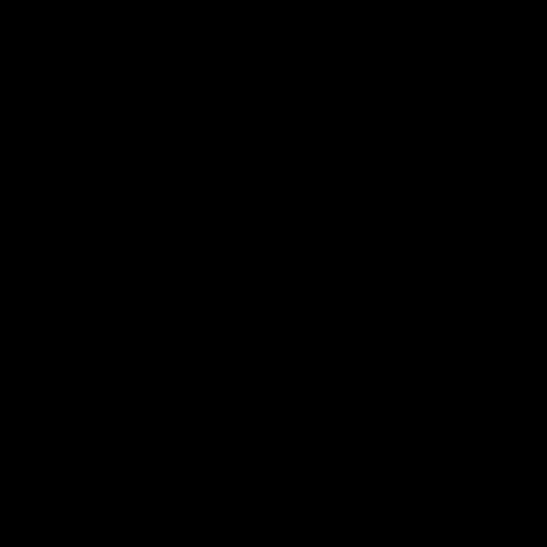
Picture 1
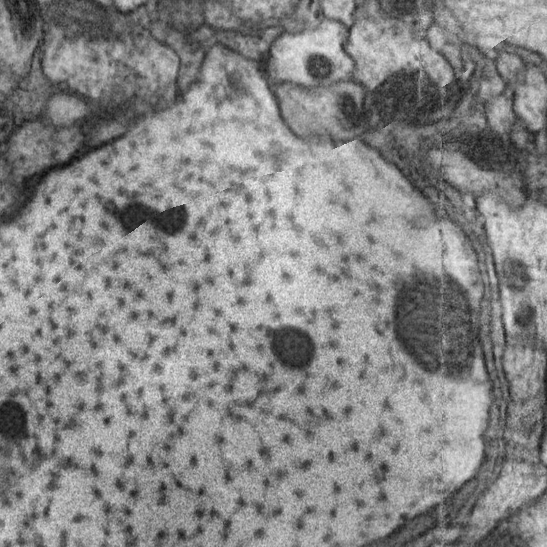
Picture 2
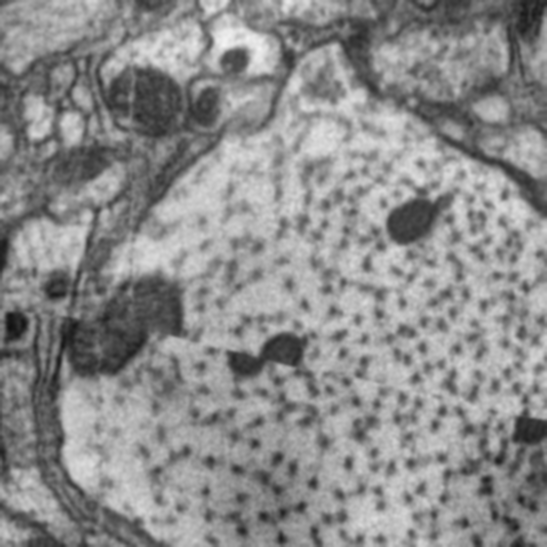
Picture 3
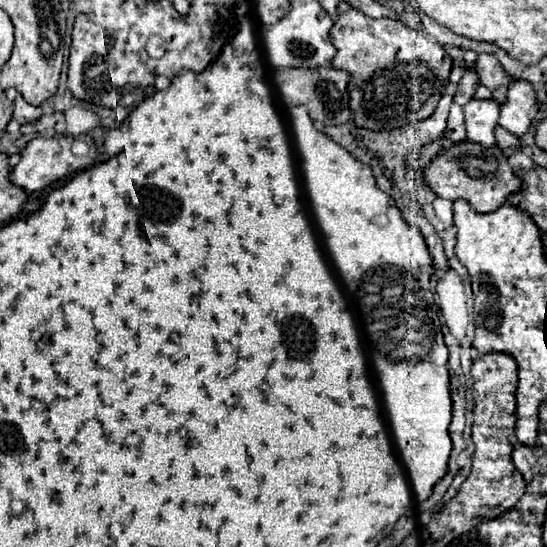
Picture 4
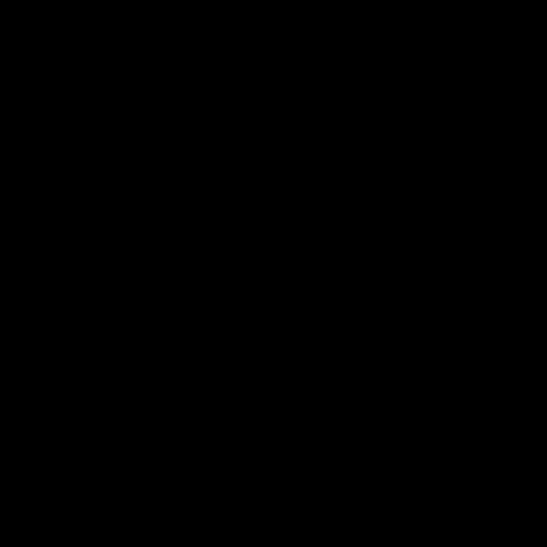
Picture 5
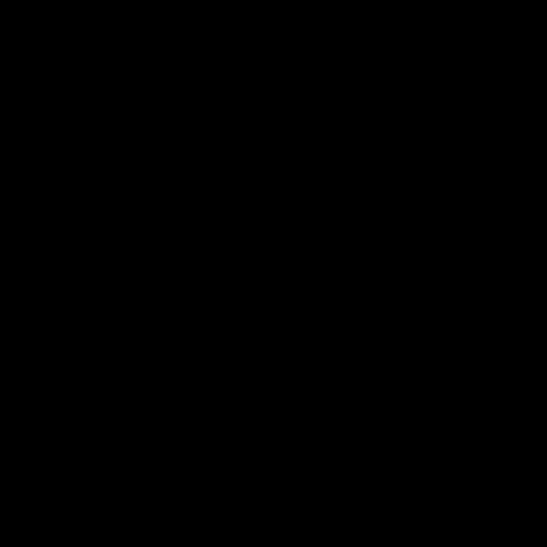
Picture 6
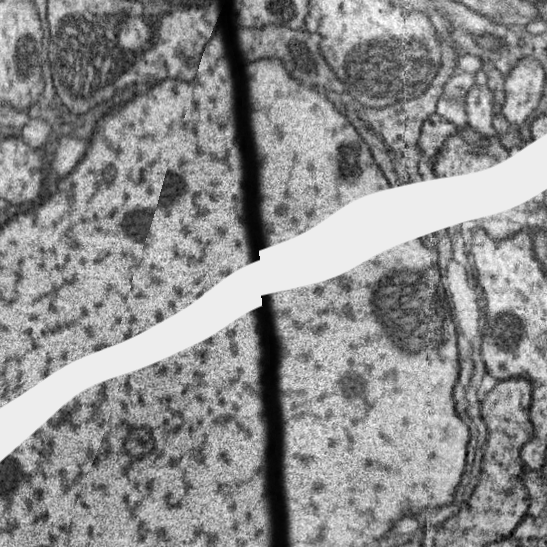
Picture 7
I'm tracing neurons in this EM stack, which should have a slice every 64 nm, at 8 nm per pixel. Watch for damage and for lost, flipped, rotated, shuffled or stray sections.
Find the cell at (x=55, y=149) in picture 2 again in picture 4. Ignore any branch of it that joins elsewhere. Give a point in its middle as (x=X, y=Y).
(x=45, y=160)

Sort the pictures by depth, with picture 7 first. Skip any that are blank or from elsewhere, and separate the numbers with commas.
7, 4, 3, 2

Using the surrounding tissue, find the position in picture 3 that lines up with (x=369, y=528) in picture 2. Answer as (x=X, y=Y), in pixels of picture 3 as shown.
(x=172, y=532)

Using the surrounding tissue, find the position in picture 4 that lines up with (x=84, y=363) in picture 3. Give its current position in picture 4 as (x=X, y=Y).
(x=423, y=358)

